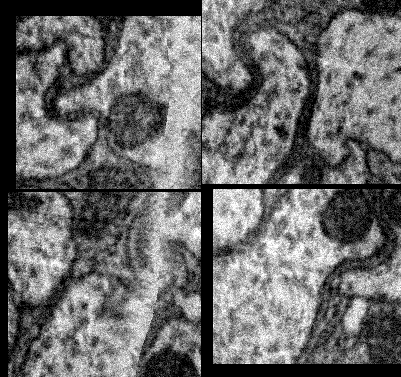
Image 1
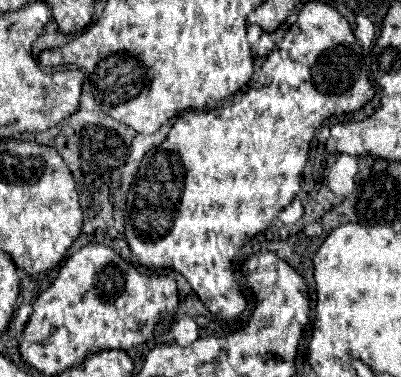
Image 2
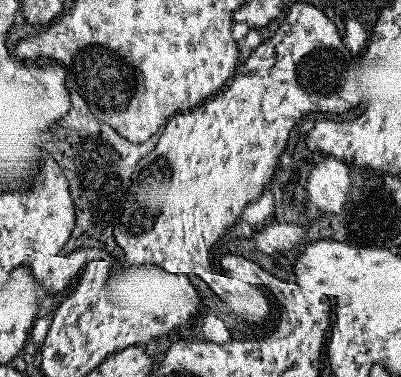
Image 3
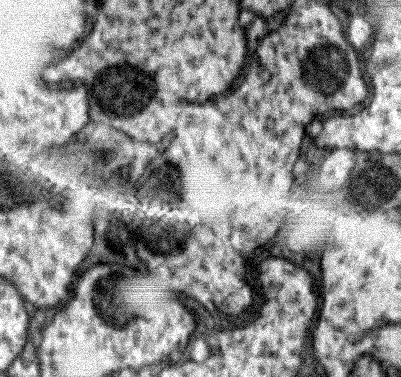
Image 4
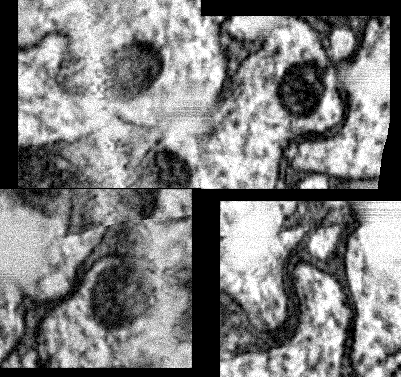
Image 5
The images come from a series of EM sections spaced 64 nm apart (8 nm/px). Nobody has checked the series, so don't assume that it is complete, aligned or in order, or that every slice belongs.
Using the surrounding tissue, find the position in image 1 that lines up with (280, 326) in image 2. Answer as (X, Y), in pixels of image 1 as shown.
(285, 104)

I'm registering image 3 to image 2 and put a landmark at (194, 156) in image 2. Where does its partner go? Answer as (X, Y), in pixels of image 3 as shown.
(179, 154)

